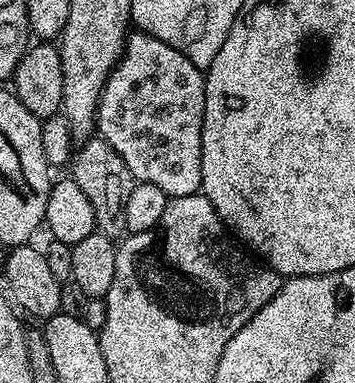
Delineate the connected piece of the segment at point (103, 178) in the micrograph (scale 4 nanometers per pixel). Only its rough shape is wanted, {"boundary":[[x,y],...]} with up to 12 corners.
{"boundary":[[100,137],[75,150],[69,178],[100,234],[127,234],[136,181]]}

